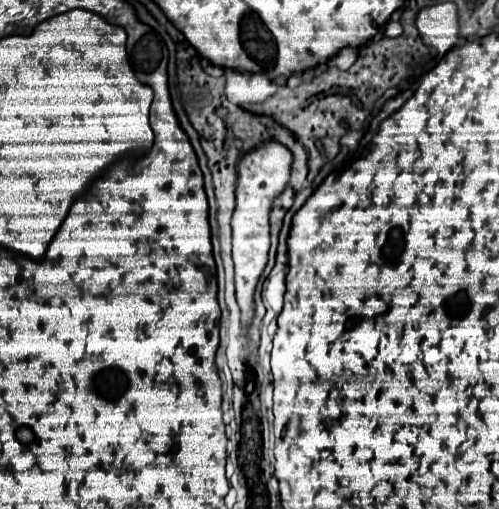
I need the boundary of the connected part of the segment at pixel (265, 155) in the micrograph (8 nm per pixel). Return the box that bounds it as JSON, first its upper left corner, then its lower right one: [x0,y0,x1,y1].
[233,142,293,326]

